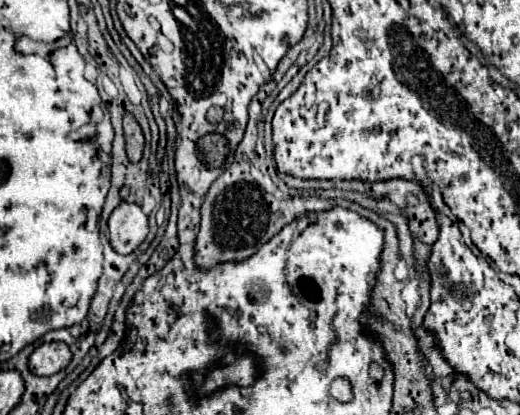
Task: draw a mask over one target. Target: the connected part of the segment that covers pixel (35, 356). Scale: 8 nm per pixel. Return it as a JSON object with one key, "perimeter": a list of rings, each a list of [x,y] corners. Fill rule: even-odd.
{"perimeter":[[[44,342],[28,358],[28,368],[34,376],[52,376],[68,366],[72,352],[64,342]]]}

